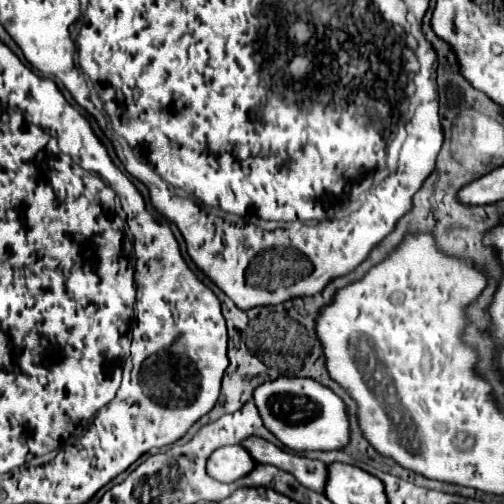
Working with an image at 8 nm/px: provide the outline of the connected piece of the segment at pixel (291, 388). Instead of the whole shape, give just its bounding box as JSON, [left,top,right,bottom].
[254,377,350,451]

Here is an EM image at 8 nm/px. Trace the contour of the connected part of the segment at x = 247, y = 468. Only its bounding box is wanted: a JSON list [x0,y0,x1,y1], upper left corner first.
[208,445,256,483]

